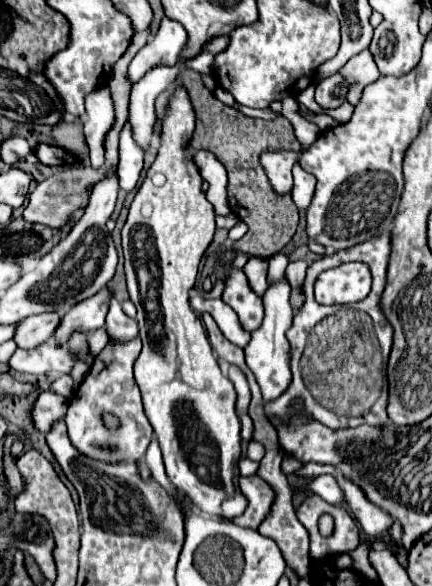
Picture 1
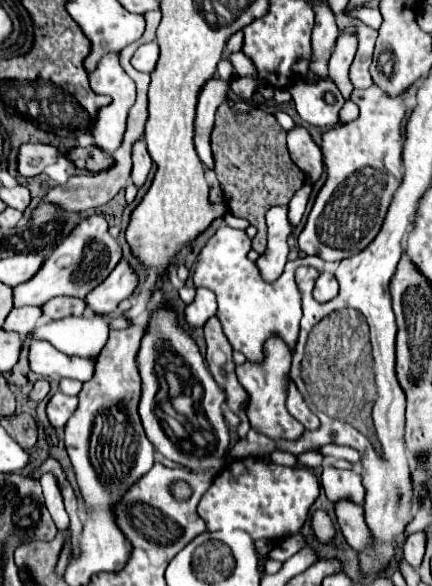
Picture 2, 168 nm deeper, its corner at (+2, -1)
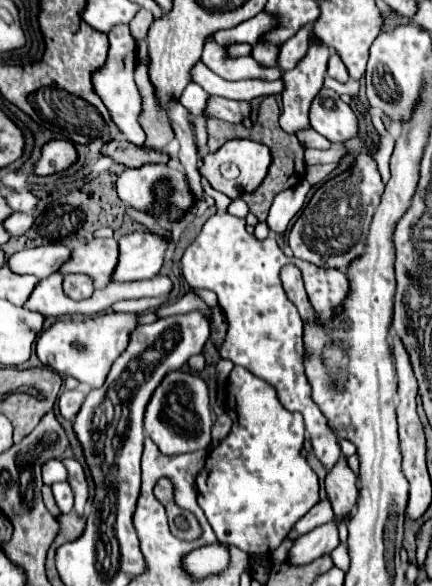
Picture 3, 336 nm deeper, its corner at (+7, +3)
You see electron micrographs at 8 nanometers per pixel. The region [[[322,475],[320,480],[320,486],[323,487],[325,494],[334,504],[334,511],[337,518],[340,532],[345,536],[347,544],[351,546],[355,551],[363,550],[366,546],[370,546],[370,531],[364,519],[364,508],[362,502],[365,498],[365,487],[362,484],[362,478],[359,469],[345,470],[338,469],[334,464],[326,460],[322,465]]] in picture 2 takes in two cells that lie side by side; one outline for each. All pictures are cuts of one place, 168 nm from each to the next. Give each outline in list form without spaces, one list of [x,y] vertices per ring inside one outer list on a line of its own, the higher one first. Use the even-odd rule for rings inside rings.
[[[326,460],[322,465],[320,486],[323,487],[329,501],[335,503],[343,499],[362,504],[365,498],[365,487],[359,469],[338,469],[334,464]]]
[[[343,499],[336,501],[334,508],[340,532],[345,536],[347,544],[355,551],[370,546],[370,531],[365,524],[362,504]]]

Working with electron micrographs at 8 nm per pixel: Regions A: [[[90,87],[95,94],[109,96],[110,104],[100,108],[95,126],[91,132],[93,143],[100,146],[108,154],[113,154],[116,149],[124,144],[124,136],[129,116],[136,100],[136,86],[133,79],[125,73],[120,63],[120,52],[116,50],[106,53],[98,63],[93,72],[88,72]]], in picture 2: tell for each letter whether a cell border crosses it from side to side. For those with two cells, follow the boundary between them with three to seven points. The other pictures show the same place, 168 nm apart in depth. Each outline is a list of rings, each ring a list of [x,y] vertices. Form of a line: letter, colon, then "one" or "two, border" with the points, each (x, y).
A: one

